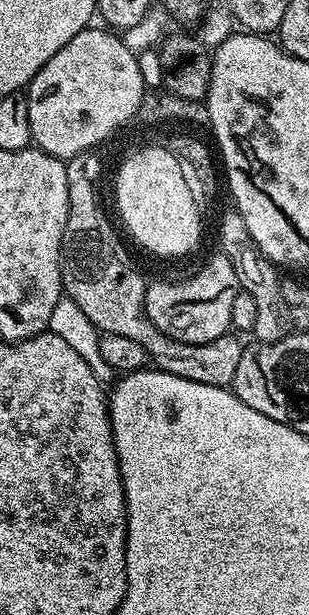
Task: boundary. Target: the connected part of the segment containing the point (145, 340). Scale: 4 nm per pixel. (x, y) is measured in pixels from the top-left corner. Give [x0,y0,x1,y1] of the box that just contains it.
[61,150,243,388]

